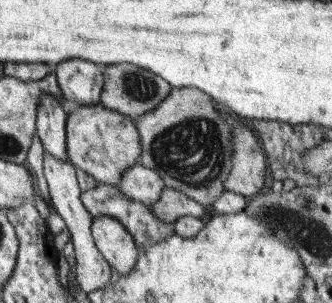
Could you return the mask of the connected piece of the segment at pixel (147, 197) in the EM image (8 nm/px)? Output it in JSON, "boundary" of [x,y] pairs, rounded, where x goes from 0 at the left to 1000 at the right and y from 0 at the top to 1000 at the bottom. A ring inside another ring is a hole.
{"boundary":[[[407,538],[401,551],[389,551],[370,571],[358,611],[346,611],[346,617],[358,630],[370,630],[389,657],[449,683],[467,663],[479,663],[485,630],[497,624],[497,604],[491,604],[491,591],[461,558]]]}

